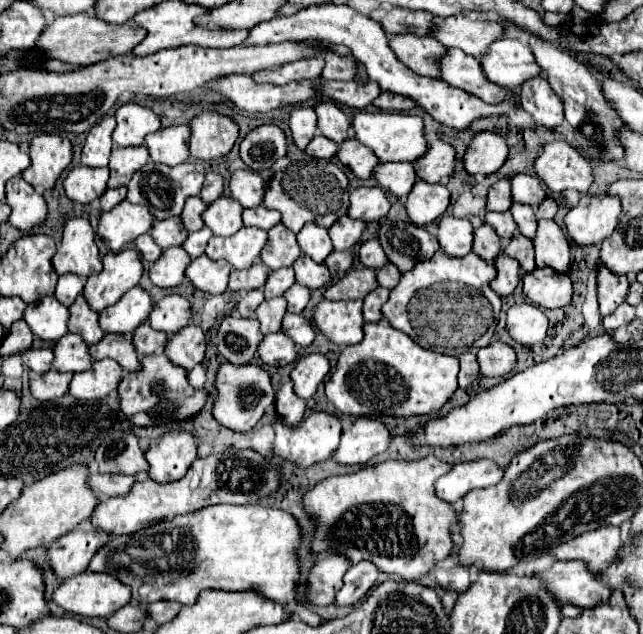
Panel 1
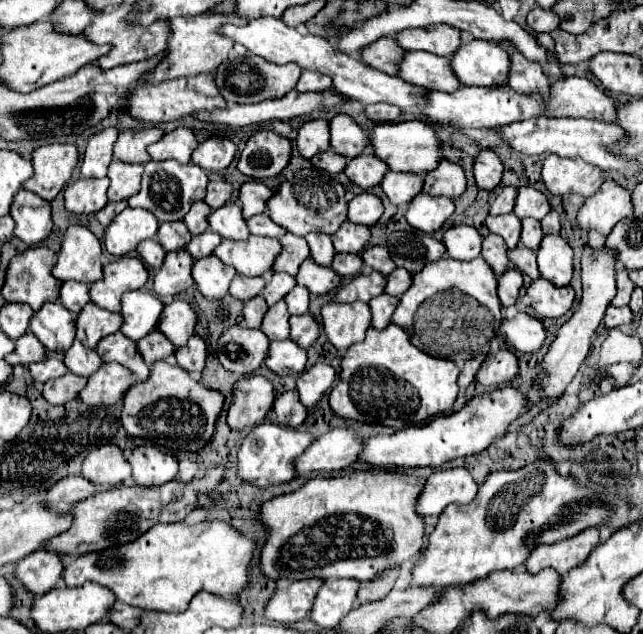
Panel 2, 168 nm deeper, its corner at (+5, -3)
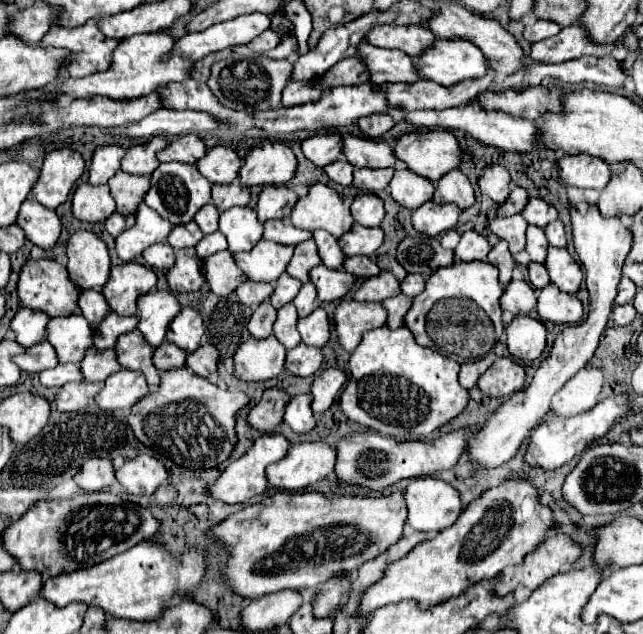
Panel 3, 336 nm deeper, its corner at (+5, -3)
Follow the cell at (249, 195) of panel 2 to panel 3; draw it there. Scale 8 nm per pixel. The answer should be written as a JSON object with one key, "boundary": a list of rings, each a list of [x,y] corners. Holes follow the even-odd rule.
{"boundary":[[[263,187],[263,191],[259,193],[259,199],[257,199],[257,205],[255,205],[255,211],[257,211],[257,217],[259,221],[269,221],[269,219],[283,219],[291,213],[291,207],[295,203],[297,195],[289,189],[289,187]]]}

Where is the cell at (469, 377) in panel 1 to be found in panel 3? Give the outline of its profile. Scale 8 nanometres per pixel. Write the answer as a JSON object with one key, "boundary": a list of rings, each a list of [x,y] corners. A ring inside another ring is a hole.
{"boundary":[[[491,355],[483,357],[483,359],[479,359],[479,361],[473,361],[473,363],[463,363],[463,365],[461,365],[461,371],[459,371],[459,383],[461,383],[465,389],[471,389],[471,387],[477,383],[477,379],[489,369],[491,363],[493,363],[493,357],[491,357]]]}

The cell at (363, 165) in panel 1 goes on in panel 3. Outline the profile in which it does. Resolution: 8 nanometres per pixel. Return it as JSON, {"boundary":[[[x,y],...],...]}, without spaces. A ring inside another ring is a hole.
{"boundary":[[[387,167],[387,169],[355,169],[353,173],[353,185],[361,191],[367,191],[367,193],[377,193],[377,191],[383,191],[387,187],[387,183],[391,181],[395,169]]]}

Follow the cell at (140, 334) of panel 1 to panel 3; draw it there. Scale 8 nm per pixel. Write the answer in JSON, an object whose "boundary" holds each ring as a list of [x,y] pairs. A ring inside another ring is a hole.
{"boundary":[[[163,341],[163,345],[159,345],[153,353],[153,365],[159,371],[167,371],[167,369],[183,367],[185,357],[187,357],[187,353],[183,353],[183,349],[179,349],[177,345],[171,345],[169,341]]]}

